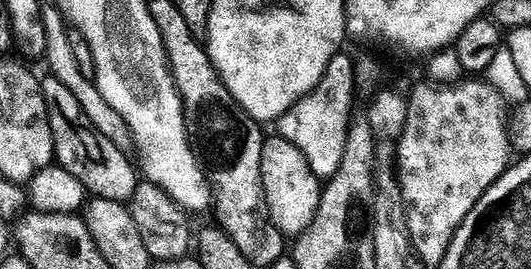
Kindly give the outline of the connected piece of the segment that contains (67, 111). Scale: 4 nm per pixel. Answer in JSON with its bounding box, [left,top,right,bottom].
[42,76,141,203]

